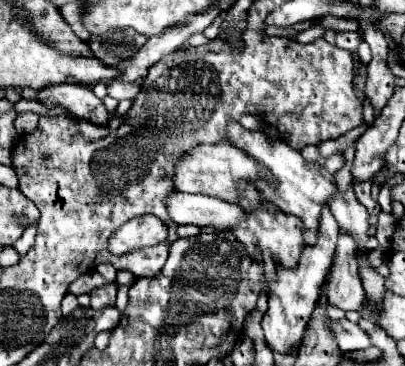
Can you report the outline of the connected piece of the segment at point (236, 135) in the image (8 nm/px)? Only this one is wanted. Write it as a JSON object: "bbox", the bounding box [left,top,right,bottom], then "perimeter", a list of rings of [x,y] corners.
{"bbox":[227,121,337,245],"perimeter":[[[229,121],[227,125],[227,133],[229,133],[229,141],[243,149],[249,157],[253,157],[255,161],[263,163],[279,181],[277,189],[261,189],[265,193],[265,199],[273,201],[277,205],[277,209],[281,209],[283,213],[295,215],[303,221],[305,227],[305,243],[313,245],[317,241],[317,229],[319,229],[319,221],[321,221],[321,209],[329,203],[329,199],[337,193],[337,183],[335,177],[321,167],[319,163],[305,163],[301,153],[297,153],[295,149],[291,149],[287,143],[283,141],[273,141],[267,143],[265,133],[251,133],[247,129],[243,129],[237,121]]]}

